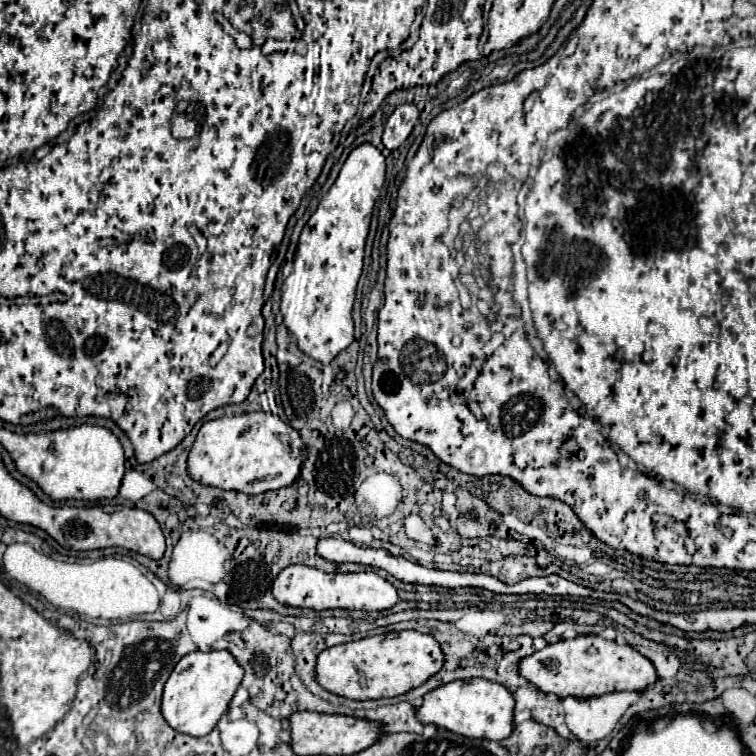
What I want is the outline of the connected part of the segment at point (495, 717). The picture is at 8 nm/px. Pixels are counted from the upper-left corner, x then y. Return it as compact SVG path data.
M488 679L452 681L426 693L422 705L416 711L416 717L424 725L432 723L464 737L500 741L506 739L514 729L514 697L504 685L492 683Z

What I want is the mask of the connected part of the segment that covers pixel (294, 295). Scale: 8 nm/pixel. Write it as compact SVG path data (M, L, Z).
M364 143L356 147L348 155L336 183L322 197L318 209L314 211L314 215L308 219L308 223L302 229L296 259L294 259L294 269L282 285L280 311L284 315L284 325L288 327L292 337L296 337L298 347L316 361L330 363L340 351L344 351L354 341L352 307L354 307L354 297L356 297L356 285L362 273L362 265L364 265L364 243L366 243L374 203L384 185L384 173L386 173L384 155L374 145Z

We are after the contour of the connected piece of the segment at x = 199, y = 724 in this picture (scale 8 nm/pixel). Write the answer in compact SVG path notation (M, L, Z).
M194 651L184 655L174 671L170 673L164 695L162 695L162 715L172 729L178 733L202 737L208 735L226 713L228 703L232 701L240 681L244 677L244 669L236 663L230 651Z

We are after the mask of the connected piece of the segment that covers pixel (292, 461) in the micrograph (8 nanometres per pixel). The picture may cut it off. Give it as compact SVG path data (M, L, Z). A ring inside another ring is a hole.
M264 411L244 413L240 417L212 419L200 427L198 437L192 445L192 451L188 455L188 473L194 481L204 485L214 485L220 489L236 489L248 495L258 495L270 489L282 489L296 483L296 479L300 479L302 475L302 465L306 455L308 455L308 449L300 433L294 427L286 425L278 415L264 413Z

